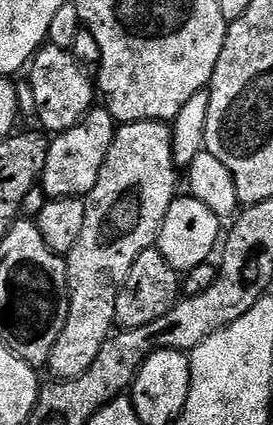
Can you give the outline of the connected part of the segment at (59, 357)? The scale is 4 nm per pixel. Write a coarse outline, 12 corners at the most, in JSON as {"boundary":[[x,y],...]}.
{"boundary":[[129,122],[66,256],[53,379],[82,376],[178,196],[171,125]]}

